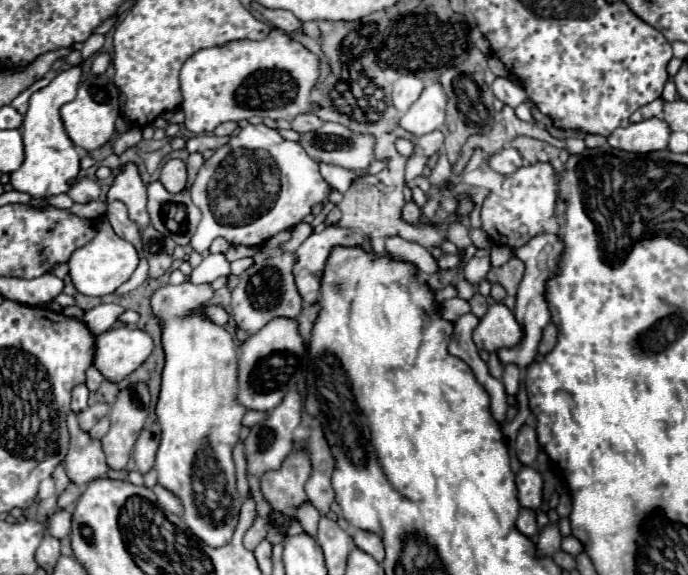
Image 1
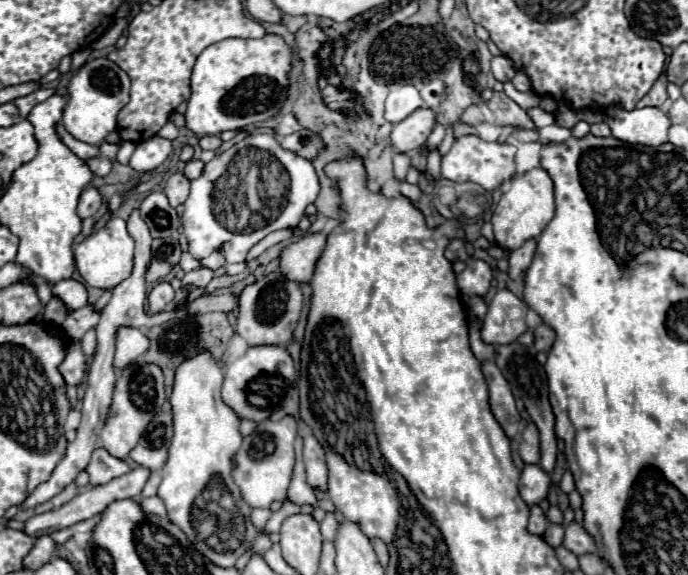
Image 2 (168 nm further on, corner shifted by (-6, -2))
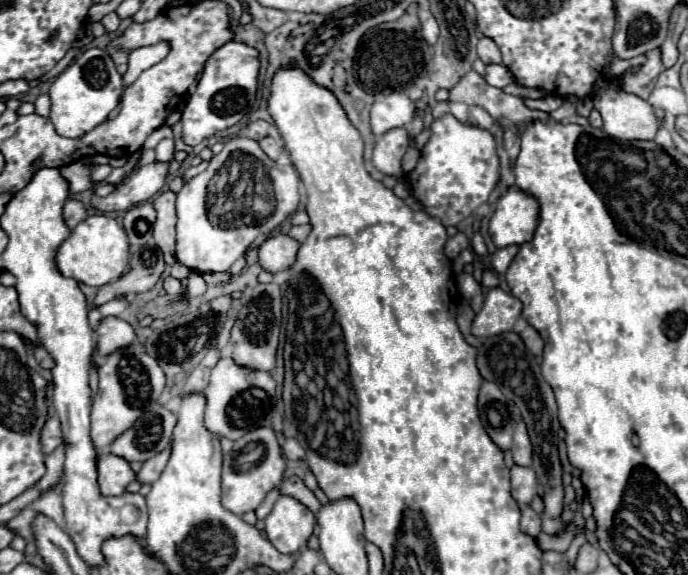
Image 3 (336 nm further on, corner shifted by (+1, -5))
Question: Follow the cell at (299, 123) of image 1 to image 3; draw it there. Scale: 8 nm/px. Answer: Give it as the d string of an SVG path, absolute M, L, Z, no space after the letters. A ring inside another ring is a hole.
M254 120L248 124L248 138L254 138L254 140L260 140L260 138L266 138L270 136L270 124L266 120Z

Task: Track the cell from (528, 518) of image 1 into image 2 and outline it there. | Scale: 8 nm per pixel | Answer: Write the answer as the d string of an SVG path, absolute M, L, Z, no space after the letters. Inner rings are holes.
M533 505L531 507L531 515L529 515L529 525L527 525L527 531L533 533L533 535L543 535L545 529L547 529L549 521L545 517L545 513L541 511L539 505Z

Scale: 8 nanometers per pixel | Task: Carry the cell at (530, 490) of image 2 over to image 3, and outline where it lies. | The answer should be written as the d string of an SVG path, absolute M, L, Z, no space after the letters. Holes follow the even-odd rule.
M512 466L510 470L512 476L512 496L516 498L518 504L530 504L532 498L536 496L536 474L532 468L522 468L522 466Z

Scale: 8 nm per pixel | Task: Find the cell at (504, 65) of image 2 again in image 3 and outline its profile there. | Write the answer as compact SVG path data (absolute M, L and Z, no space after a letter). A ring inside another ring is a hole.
M480 38L478 42L478 56L480 60L488 66L488 64L502 64L502 56L498 46L490 40L490 38Z

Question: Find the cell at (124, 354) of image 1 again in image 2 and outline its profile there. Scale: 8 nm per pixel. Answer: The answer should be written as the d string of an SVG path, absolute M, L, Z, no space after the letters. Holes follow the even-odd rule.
M135 327L117 329L117 349L115 349L115 367L123 369L127 363L135 361L147 351L147 335Z

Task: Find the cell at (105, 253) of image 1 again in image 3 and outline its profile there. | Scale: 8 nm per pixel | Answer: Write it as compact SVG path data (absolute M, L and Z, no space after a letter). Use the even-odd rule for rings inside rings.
M88 216L84 222L80 222L68 240L62 242L56 254L58 268L64 276L74 278L76 282L82 282L86 286L104 286L114 280L118 280L124 270L128 268L130 260L130 250L128 250L128 236L124 232L124 226L120 226L114 218L108 216Z

